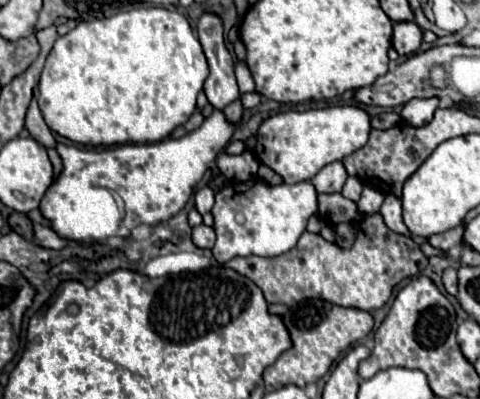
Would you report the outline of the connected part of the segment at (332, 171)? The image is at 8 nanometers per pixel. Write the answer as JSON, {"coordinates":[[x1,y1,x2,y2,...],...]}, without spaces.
{"coordinates":[[335,161,335,163,329,163,325,165,313,179,313,187,319,191,319,193,341,193,343,185,345,185,345,179,347,179,347,171,343,167,341,161]]}

